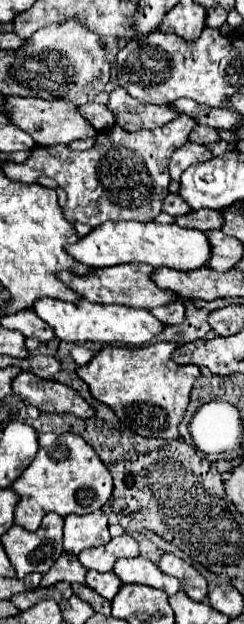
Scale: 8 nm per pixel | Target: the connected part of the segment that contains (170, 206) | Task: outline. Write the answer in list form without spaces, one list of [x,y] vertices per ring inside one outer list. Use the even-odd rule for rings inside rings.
[[[168,193],[166,199],[162,201],[162,211],[172,215],[172,217],[178,217],[178,215],[186,215],[190,213],[190,207],[184,203],[184,199],[180,195],[174,195],[174,193]]]

